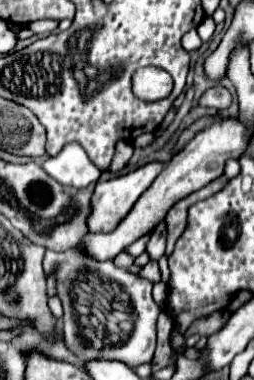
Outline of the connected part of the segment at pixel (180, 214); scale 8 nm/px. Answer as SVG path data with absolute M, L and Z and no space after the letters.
M217 179L215 183L209 183L207 187L203 187L203 191L195 191L195 193L191 193L191 195L187 195L187 199L181 199L181 203L175 203L175 207L167 213L167 219L165 219L165 221L167 221L167 231L169 231L169 235L167 235L167 255L173 251L173 245L175 245L175 241L179 239L179 235L185 231L189 207L191 207L193 203L197 203L197 201L207 199L207 197L213 195L215 191L219 191L221 185L223 185L221 179Z

